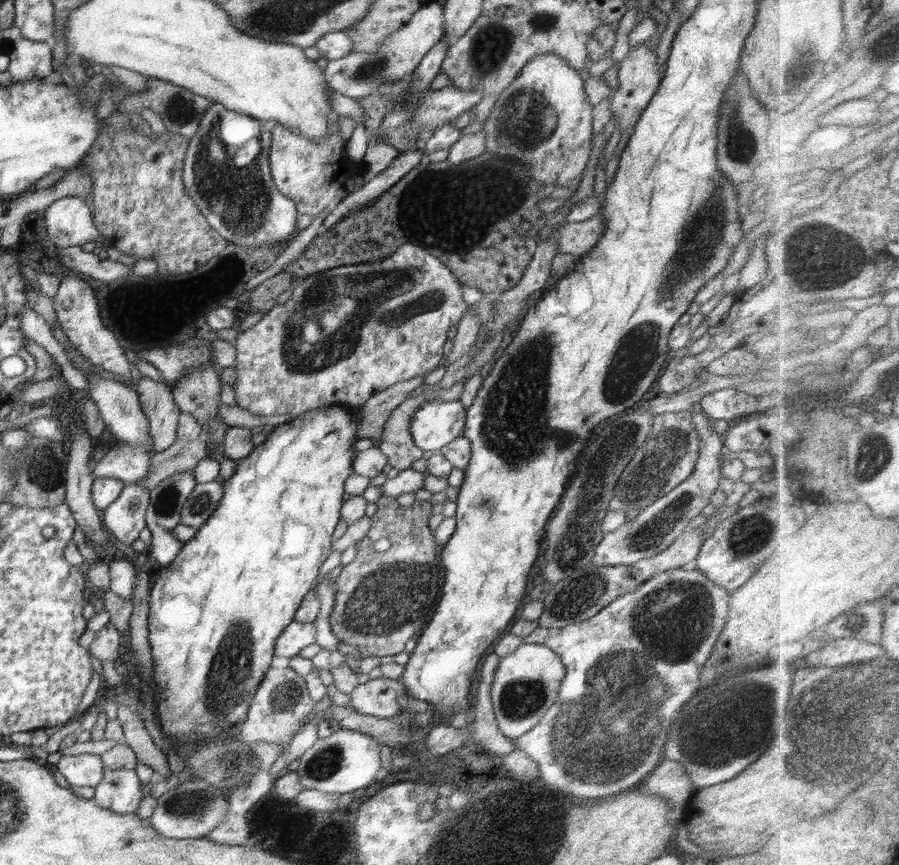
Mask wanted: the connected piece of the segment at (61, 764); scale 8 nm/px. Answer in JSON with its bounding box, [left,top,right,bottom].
[52,754,104,788]

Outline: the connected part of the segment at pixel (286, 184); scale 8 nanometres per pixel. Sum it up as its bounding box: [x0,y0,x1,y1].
[270,118,370,220]

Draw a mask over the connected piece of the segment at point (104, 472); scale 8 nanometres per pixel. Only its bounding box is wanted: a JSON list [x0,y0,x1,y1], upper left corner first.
[92,444,152,484]

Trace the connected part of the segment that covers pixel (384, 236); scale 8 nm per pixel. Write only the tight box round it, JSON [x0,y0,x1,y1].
[284,152,549,296]

